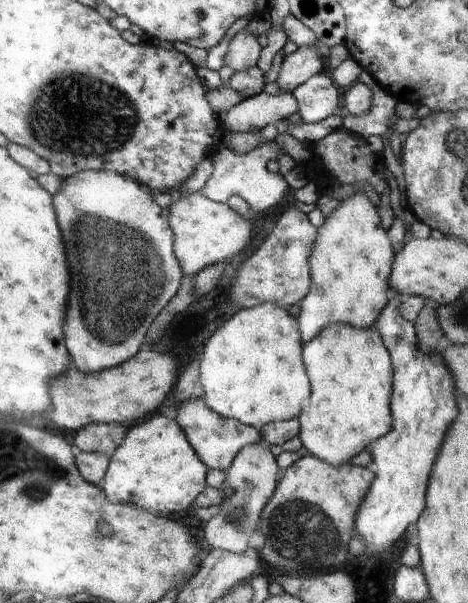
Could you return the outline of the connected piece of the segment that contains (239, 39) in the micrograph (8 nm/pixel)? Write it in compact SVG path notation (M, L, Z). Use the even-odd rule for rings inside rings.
M244 28L231 39L225 65L229 64L235 72L246 70L257 63L261 50L257 37Z

